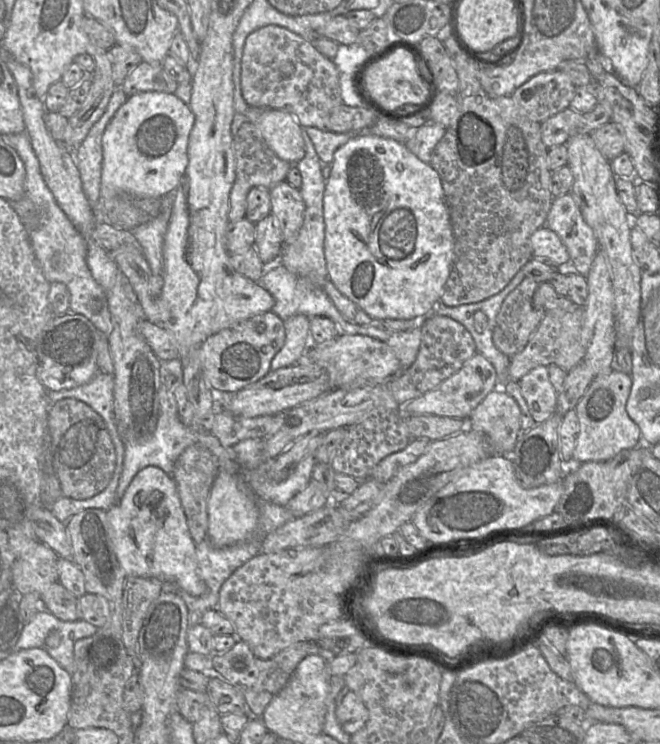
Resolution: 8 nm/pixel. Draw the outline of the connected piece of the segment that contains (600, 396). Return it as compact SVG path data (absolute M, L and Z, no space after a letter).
M613 369L593 379L574 408L579 422L579 432L572 455L573 463L605 462L621 451L643 443L640 428L626 412L631 385L630 375Z

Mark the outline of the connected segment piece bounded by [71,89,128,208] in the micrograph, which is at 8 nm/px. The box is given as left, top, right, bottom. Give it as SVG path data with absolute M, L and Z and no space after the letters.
M115 90L102 117L92 126L83 142L71 150L80 174L83 192L91 208L98 202L101 192L102 136L106 126L127 98L123 91Z

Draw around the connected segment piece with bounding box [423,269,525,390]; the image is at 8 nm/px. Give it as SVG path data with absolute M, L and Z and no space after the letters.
M520 269L503 290L483 301L455 307L448 307L439 302L439 304L436 304L430 312L423 316L423 321L433 316L441 315L447 316L461 323L472 335L476 346L476 352L483 355L495 368L498 379L496 389L501 388L501 390L504 390L505 383L508 381L507 370L509 368L510 357L503 354L495 347L492 340L493 329L496 324L497 314L503 301L521 283L524 278L524 271L523 269Z

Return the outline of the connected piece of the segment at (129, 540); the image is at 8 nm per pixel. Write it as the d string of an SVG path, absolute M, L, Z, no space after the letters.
M154 466L142 469L120 500L106 512L114 549L128 578L157 578L174 584L178 594L200 596L205 592L206 585L197 569L197 545L190 535L171 474Z

